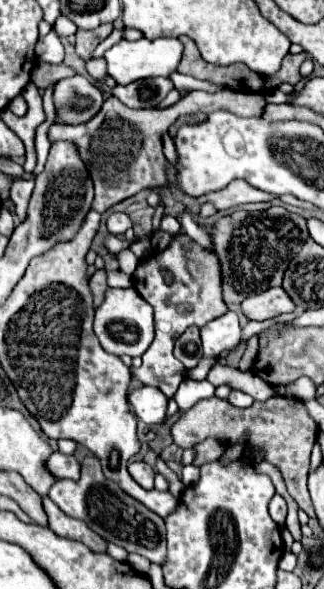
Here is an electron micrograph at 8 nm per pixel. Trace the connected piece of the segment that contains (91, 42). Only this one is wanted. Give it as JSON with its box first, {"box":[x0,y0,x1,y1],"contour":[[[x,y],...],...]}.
{"box":[76,23,114,61],"contour":[[[106,23],[106,25],[100,25],[98,29],[92,29],[92,31],[76,31],[76,53],[78,53],[78,57],[84,61],[92,59],[92,53],[98,47],[98,43],[102,39],[106,39],[112,33],[112,29],[114,29],[112,23]]]}

